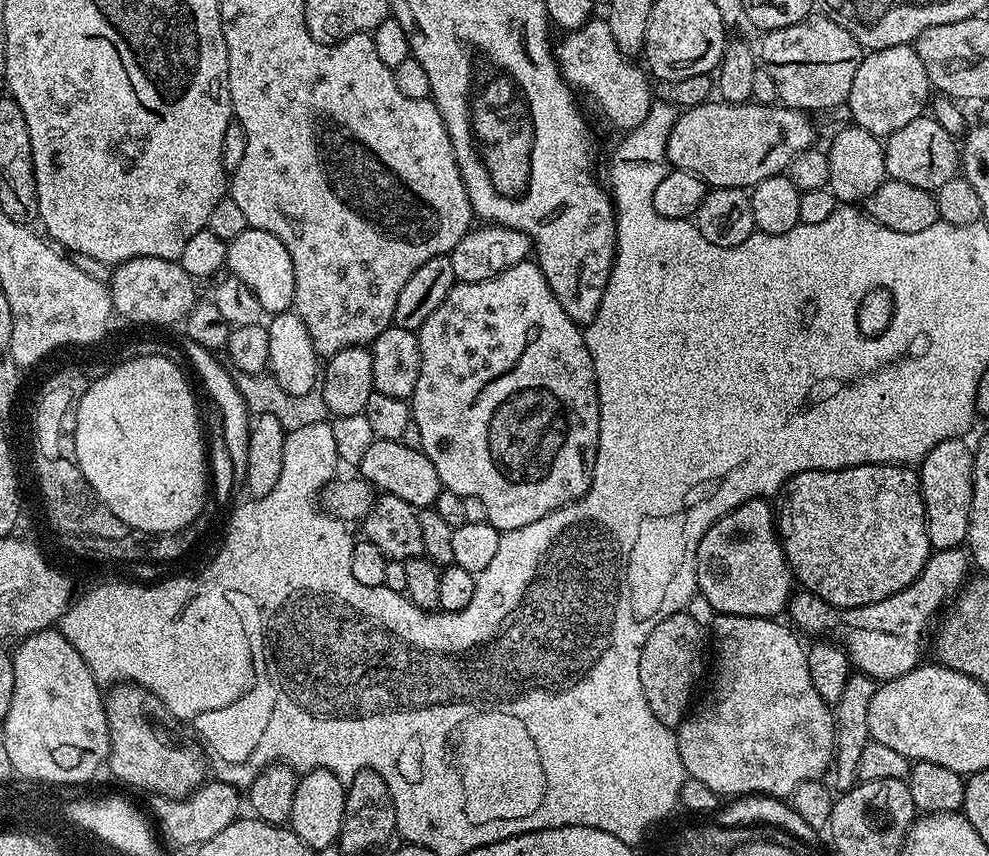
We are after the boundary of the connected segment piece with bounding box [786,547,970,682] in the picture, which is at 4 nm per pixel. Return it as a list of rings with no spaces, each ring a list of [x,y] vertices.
[[[963,547],[933,551],[919,578],[906,590],[882,602],[861,608],[836,608],[811,592],[800,590],[789,600],[786,612],[792,615],[791,623],[801,633],[809,632],[816,636],[812,638],[831,638],[839,644],[847,652],[851,667],[857,673],[871,676],[877,682],[893,680],[914,670],[921,663],[924,639],[927,636],[929,639],[930,629],[938,613],[969,579],[968,568],[970,556]]]

